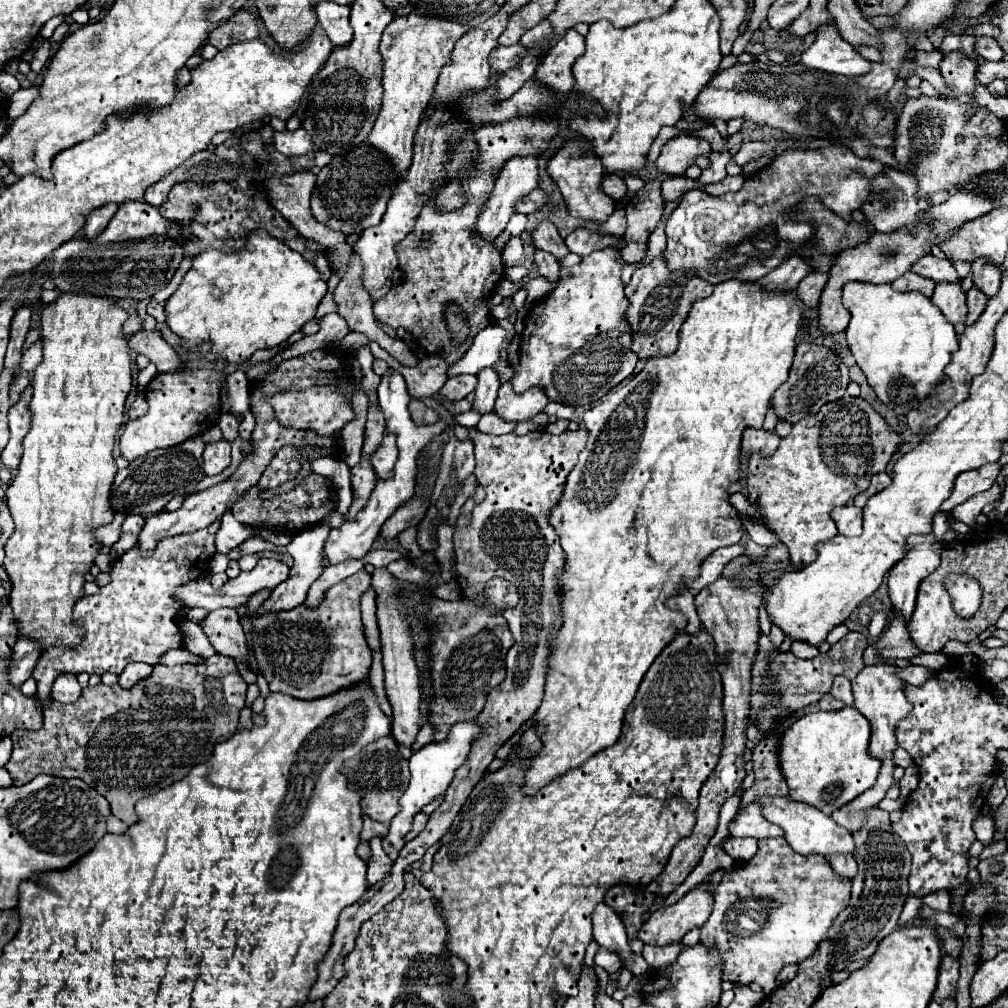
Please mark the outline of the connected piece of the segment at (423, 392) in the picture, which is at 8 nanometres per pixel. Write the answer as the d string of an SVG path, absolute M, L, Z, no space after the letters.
M425 357L415 367L407 367L397 361L393 363L393 369L397 369L405 377L411 399L433 397L433 393L437 393L447 381L449 365L441 357Z

